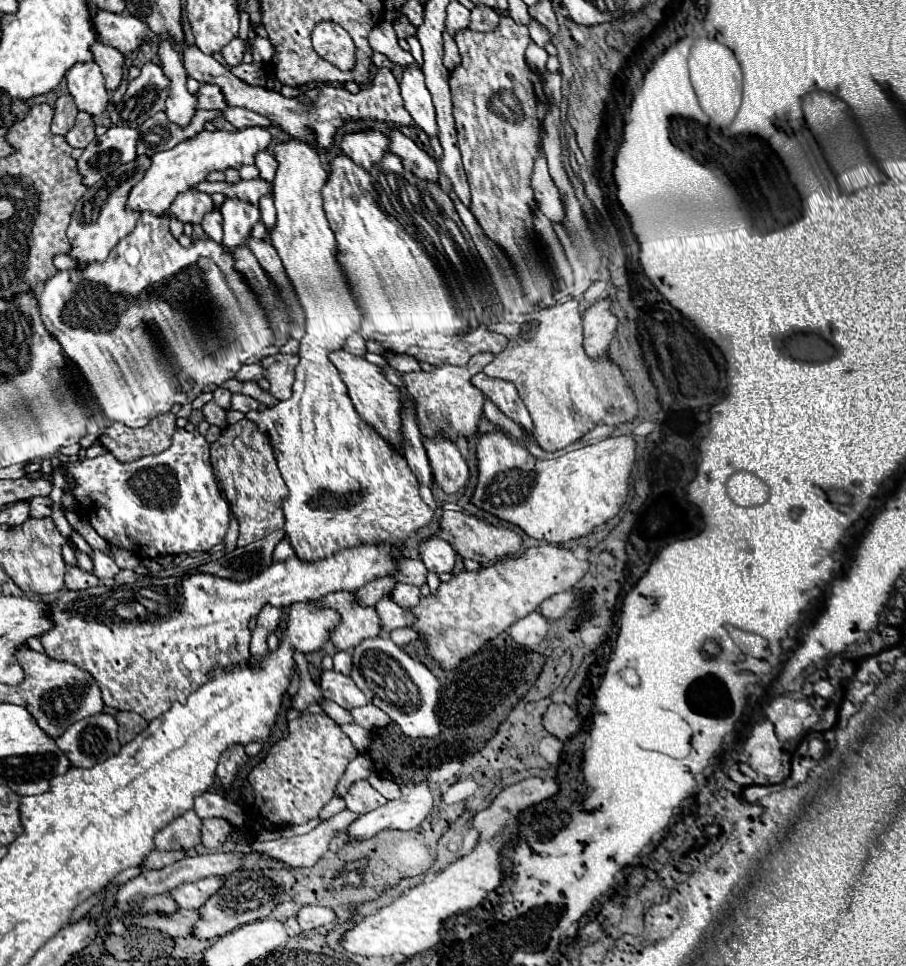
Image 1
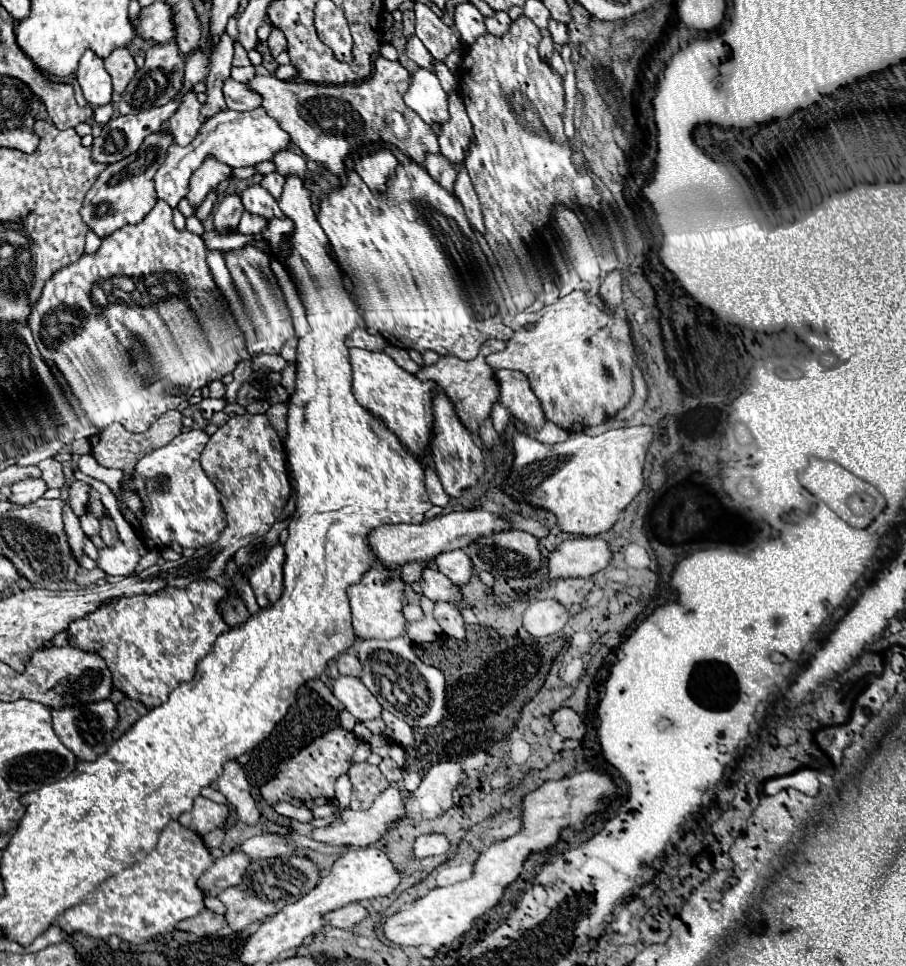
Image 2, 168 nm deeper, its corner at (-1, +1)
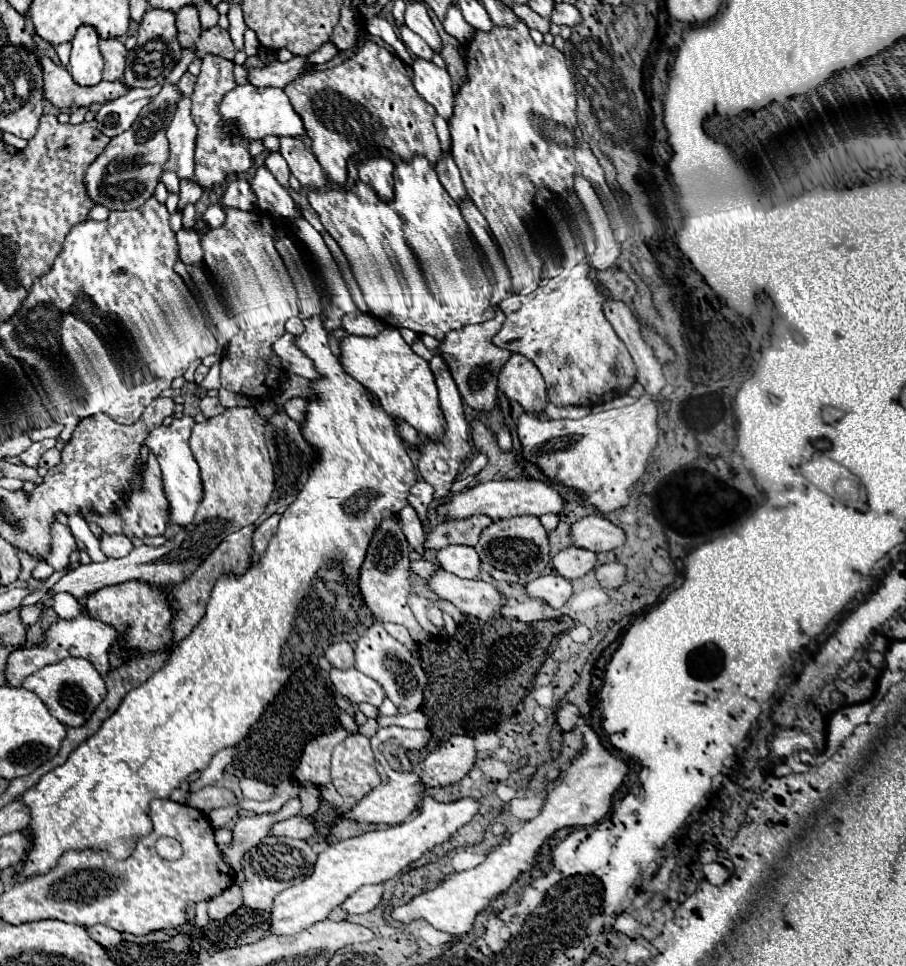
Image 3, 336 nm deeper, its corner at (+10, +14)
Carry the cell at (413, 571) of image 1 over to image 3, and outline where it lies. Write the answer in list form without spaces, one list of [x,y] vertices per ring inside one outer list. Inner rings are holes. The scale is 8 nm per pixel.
[[[437,568],[435,574],[429,576],[427,586],[439,598],[455,604],[463,614],[479,620],[489,620],[503,604],[503,598],[491,584],[481,580],[463,580],[443,568]]]

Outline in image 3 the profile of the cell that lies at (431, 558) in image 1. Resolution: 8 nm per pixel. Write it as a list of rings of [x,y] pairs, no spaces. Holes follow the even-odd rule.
[[[451,544],[441,548],[437,550],[437,560],[447,572],[459,578],[477,578],[479,574],[479,556],[471,546]]]

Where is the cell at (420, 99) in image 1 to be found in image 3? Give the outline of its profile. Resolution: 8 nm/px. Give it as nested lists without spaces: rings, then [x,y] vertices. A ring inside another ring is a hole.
[[[413,60],[413,88],[419,92],[419,96],[435,108],[439,116],[445,120],[453,114],[453,88],[451,78],[445,68],[437,68],[433,62],[427,60]]]

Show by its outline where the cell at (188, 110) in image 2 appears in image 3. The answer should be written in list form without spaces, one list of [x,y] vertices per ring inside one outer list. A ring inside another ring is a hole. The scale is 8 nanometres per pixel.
[[[181,96],[175,116],[167,128],[167,140],[169,140],[171,154],[169,154],[165,168],[173,170],[183,180],[191,180],[193,176],[195,136],[197,136],[197,128],[191,118],[191,100],[187,96]]]

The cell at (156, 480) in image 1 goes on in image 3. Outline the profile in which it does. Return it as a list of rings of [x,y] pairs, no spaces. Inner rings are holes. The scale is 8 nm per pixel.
[[[183,416],[183,418],[175,418],[169,426],[157,426],[153,428],[147,438],[145,438],[145,446],[157,456],[159,466],[161,466],[161,480],[163,480],[163,492],[165,498],[169,502],[169,520],[177,526],[187,526],[191,524],[195,510],[203,498],[203,486],[201,486],[201,478],[199,478],[199,466],[197,460],[193,458],[191,450],[189,450],[189,436],[191,430],[195,426],[195,420],[191,416]]]

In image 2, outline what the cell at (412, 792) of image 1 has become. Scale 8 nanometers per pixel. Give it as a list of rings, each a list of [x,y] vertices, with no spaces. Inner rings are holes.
[[[440,761],[428,769],[420,787],[406,799],[406,817],[422,815],[434,819],[446,813],[454,801],[454,789],[466,779],[466,773],[458,761]]]

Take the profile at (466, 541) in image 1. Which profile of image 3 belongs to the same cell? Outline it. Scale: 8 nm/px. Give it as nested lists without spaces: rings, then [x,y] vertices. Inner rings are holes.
[[[513,516],[509,520],[499,520],[487,526],[479,542],[475,546],[475,552],[479,552],[481,562],[495,566],[497,570],[509,572],[509,574],[537,574],[547,568],[549,564],[549,544],[547,544],[547,532],[541,526],[537,516]]]

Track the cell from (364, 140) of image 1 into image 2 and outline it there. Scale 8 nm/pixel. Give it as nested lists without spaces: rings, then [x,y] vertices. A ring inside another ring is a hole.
[[[378,151],[374,155],[356,161],[356,173],[372,191],[380,191],[380,193],[386,191],[386,183],[390,177],[394,177],[396,167],[398,161],[390,151]]]

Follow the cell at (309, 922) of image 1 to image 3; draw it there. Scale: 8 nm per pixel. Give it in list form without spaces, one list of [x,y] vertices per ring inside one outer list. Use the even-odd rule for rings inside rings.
[[[375,884],[375,886],[363,886],[359,888],[359,892],[351,894],[343,904],[341,908],[349,914],[365,914],[365,912],[371,912],[379,900],[381,900],[381,894],[383,894],[383,886],[381,884]]]

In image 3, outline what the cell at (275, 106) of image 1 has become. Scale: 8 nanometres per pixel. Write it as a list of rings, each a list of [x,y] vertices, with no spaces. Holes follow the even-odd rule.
[[[365,42],[353,58],[331,70],[299,76],[299,80],[293,80],[283,90],[303,120],[305,134],[321,168],[337,184],[347,180],[347,158],[365,144],[389,148],[403,160],[421,154],[435,164],[441,158],[433,126],[433,106],[423,102],[411,86],[411,68],[375,42]]]

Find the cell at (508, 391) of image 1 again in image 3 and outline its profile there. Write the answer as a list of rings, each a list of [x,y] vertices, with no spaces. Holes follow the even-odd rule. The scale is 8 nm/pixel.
[[[513,354],[501,368],[497,386],[507,398],[519,402],[527,414],[539,416],[547,404],[547,390],[539,370],[521,354]]]

